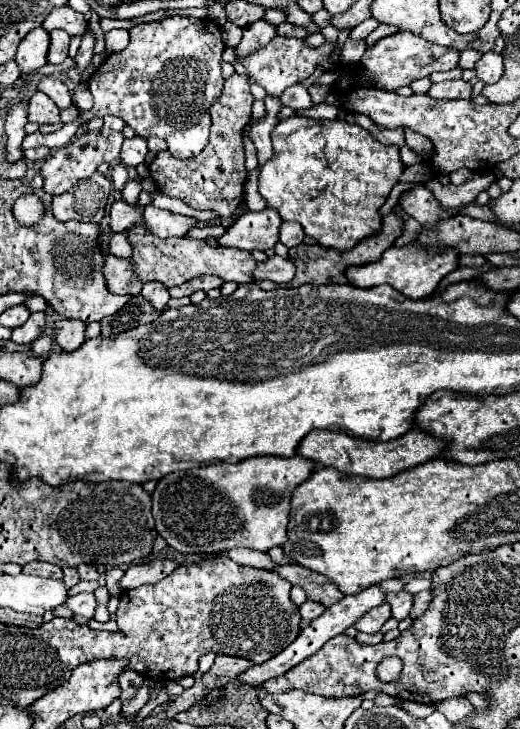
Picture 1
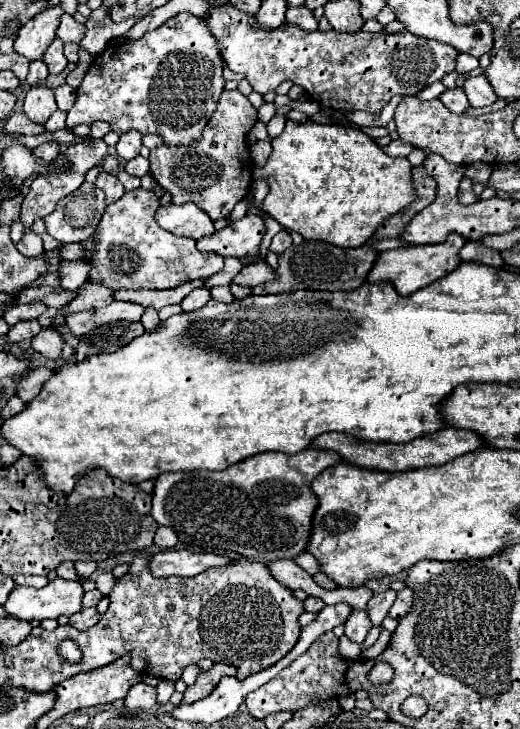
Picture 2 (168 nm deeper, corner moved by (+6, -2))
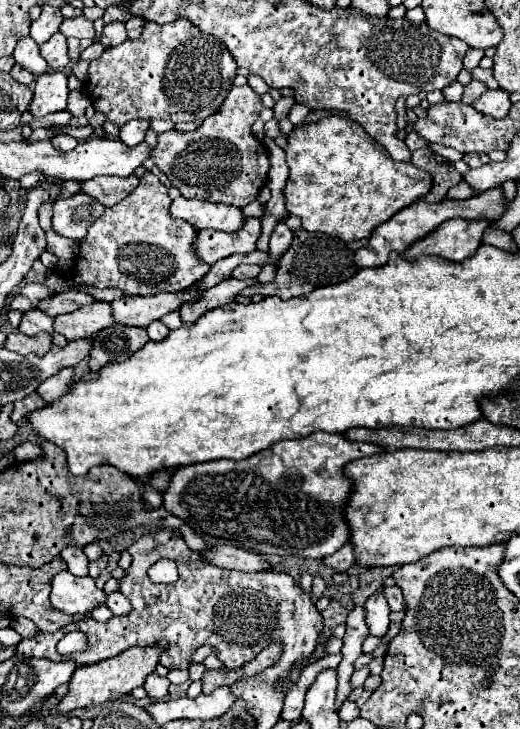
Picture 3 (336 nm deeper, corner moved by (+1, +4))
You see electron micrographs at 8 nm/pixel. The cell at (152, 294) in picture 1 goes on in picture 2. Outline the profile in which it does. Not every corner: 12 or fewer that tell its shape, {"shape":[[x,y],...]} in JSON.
{"shape":[[144,306],[140,322],[146,330],[154,330],[160,324],[154,306]]}

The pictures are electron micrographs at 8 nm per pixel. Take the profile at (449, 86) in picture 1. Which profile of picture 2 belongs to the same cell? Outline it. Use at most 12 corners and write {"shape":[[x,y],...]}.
{"shape":[[462,88],[446,90],[440,100],[448,110],[462,114],[468,98]]}

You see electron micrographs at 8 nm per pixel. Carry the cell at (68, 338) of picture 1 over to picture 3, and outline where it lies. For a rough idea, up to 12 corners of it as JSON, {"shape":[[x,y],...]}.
{"shape":[[21,332],[7,336],[3,348],[45,356],[51,348],[51,334]]}

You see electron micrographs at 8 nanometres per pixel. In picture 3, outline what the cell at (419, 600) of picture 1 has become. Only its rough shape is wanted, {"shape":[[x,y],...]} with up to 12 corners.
{"shape":[[397,586],[381,588],[393,612],[405,608]]}

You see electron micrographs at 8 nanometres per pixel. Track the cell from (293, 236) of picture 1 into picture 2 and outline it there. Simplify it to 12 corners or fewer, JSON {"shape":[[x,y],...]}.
{"shape":[[280,230],[270,244],[270,250],[282,254],[292,244],[290,232]]}

